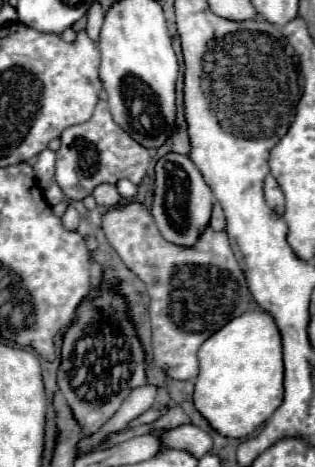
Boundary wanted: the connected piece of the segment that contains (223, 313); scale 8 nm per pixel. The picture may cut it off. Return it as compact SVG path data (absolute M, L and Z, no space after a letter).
M128 201L124 205L116 205L108 209L102 215L102 231L110 245L116 249L124 265L136 273L150 295L150 321L152 321L152 347L154 347L154 361L160 369L166 371L172 379L194 379L198 375L198 359L196 353L200 345L214 335L218 329L222 329L228 321L248 313L254 303L250 297L250 291L246 287L246 279L242 269L238 267L238 261L230 249L228 235L224 231L214 231L210 225L204 227L200 237L192 247L180 247L170 241L166 241L150 213L150 209L144 203Z

